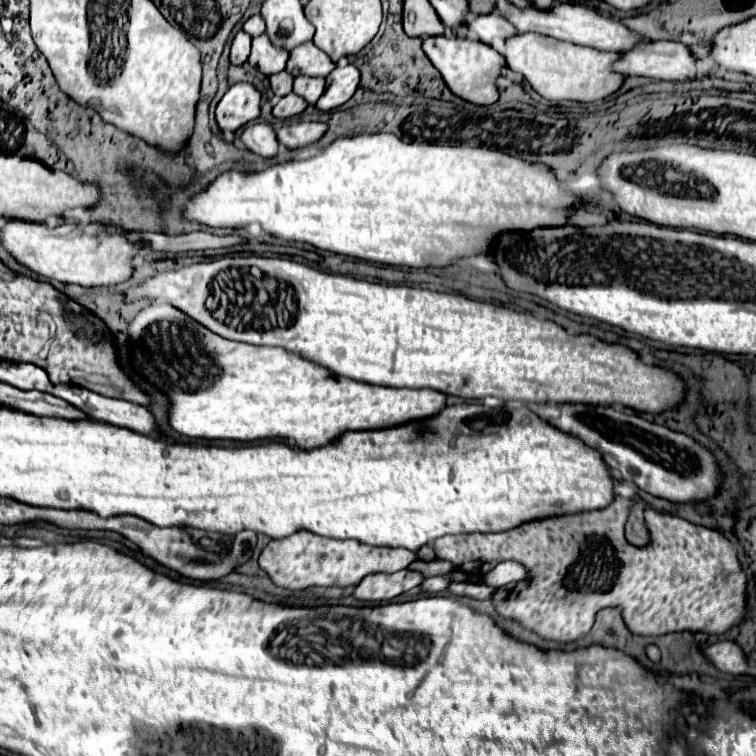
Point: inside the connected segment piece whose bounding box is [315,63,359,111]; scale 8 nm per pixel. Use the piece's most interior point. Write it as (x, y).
(341, 84)

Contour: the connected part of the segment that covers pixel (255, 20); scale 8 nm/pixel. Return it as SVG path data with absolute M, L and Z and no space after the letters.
M253 15L253 17L249 17L249 19L245 21L245 25L243 25L243 31L245 31L247 35L251 35L251 37L263 35L263 33L265 33L265 23L263 23L261 15Z

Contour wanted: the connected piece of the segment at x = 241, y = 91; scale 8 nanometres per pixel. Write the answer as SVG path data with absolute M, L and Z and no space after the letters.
M235 83L217 105L219 131L235 133L239 127L259 117L261 93L249 83Z

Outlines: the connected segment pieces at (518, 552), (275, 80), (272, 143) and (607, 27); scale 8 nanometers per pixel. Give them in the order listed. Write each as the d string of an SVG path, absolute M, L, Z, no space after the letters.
M617 495L615 501L605 509L529 521L503 533L467 533L439 537L433 547L439 559L447 559L457 569L471 575L485 575L497 563L509 559L523 563L533 581L497 589L493 603L499 615L513 617L541 637L559 643L575 641L587 635L595 623L597 611L605 607L619 607L627 629L635 635L665 635L675 631L703 631L719 635L741 623L747 605L747 577L741 569L733 543L715 529L689 523L671 513L657 513L653 509L647 509L645 525L651 537L645 547L635 547L627 543L623 535L629 507L631 501Z
M281 71L279 75L271 75L269 81L271 81L271 91L273 91L277 97L285 97L287 93L291 93L293 77L291 77L287 71Z
M251 123L251 125L247 125L243 135L241 135L241 141L255 155L261 155L265 159L277 157L279 143L277 143L277 135L275 135L275 131L269 123Z
M557 3L553 5L549 11L537 11L535 7L529 9L517 9L515 5L507 5L507 15L505 15L521 33L527 31L535 31L559 41L569 41L569 43L577 43L577 45L589 45L593 49L599 51L631 51L631 47L635 47L637 43L643 43L643 35L629 31L621 21L615 21L613 17L605 17L601 13L597 13L591 7L585 5L571 5L571 3Z

